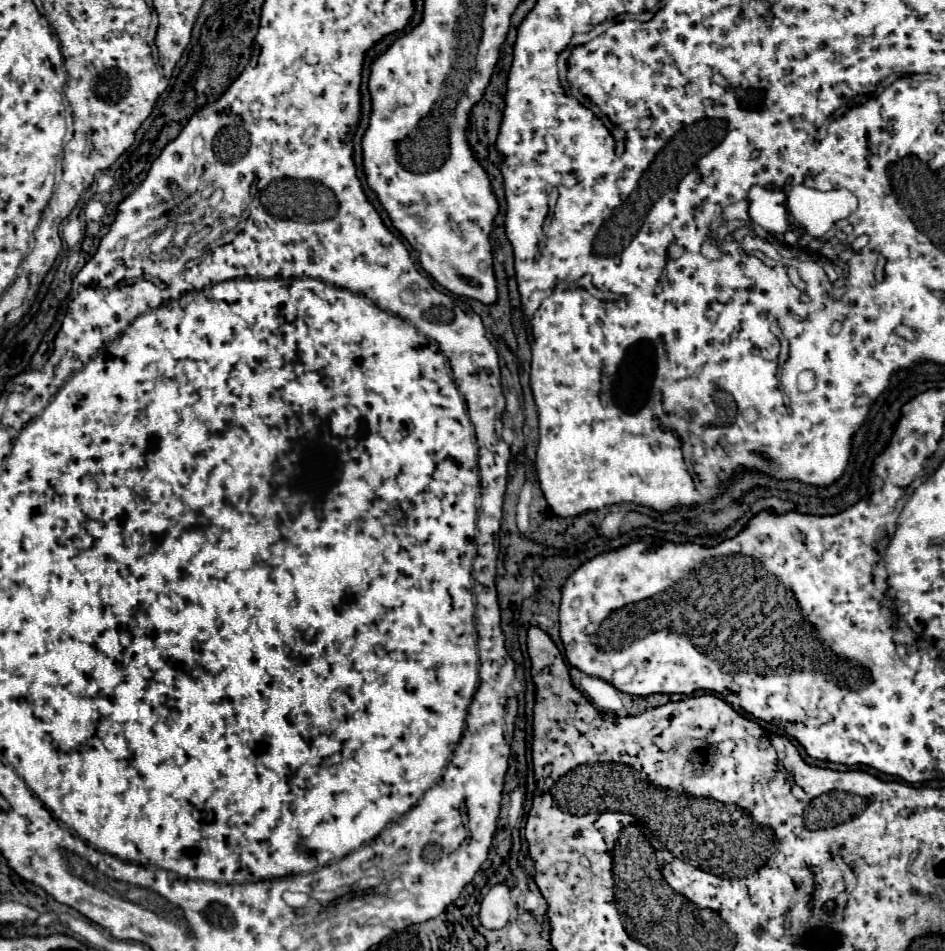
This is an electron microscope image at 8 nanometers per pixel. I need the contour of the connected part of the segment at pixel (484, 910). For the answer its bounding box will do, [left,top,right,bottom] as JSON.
[480,884,516,930]

